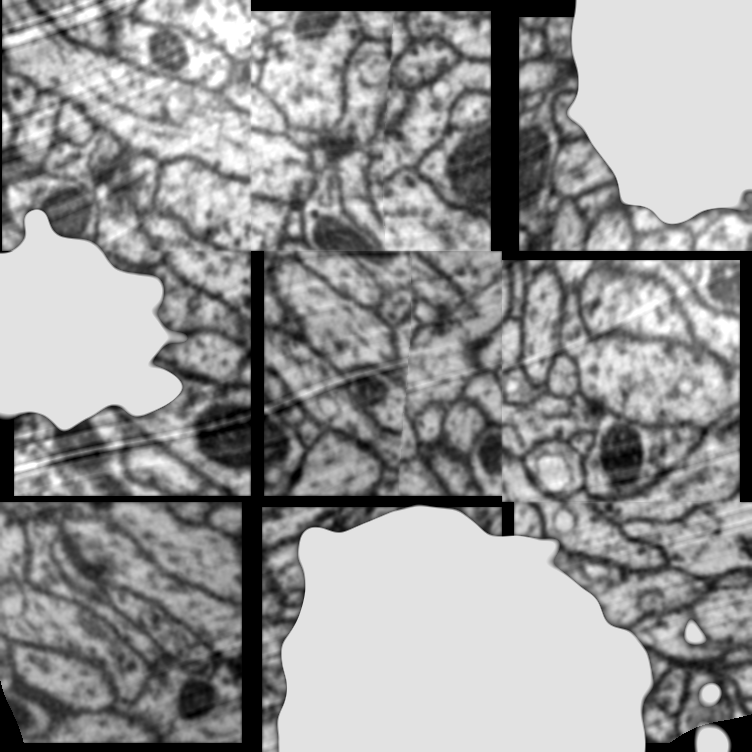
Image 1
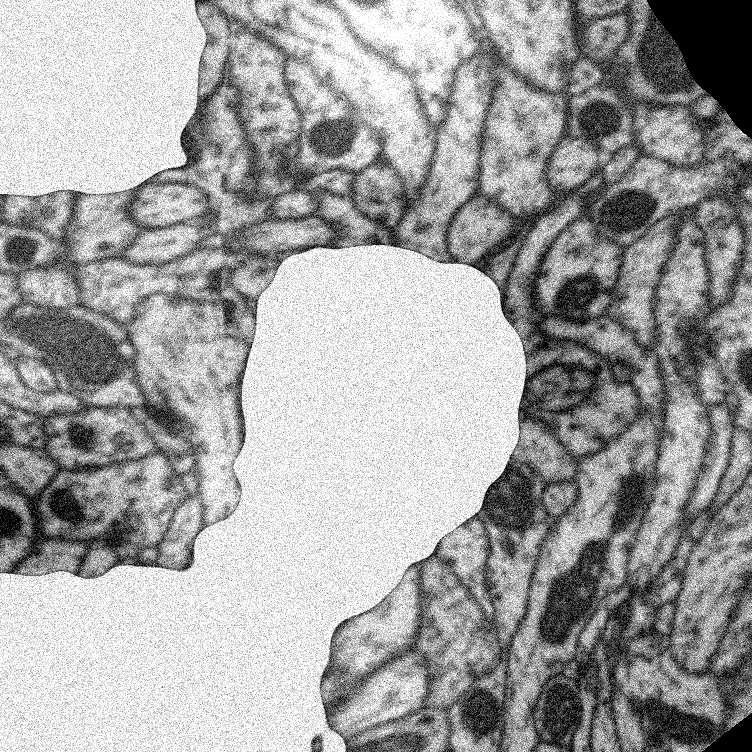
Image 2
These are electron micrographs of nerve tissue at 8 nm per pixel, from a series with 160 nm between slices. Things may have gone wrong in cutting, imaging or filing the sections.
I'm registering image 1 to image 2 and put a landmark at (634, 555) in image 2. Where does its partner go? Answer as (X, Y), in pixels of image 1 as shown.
(98, 548)

